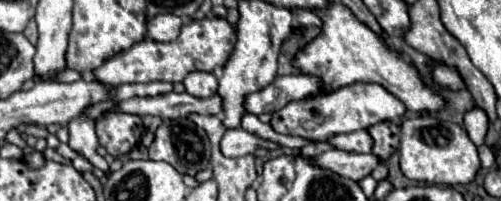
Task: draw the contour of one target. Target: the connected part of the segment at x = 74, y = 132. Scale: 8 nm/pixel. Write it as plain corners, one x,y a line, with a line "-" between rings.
115,100
101,102
95,106
89,106
87,112
81,118
75,118
69,122
69,146
87,158
95,168
103,170
105,174
109,172
109,166
103,156
97,156
97,136
95,136
95,120
101,116
105,110
109,110
115,104

